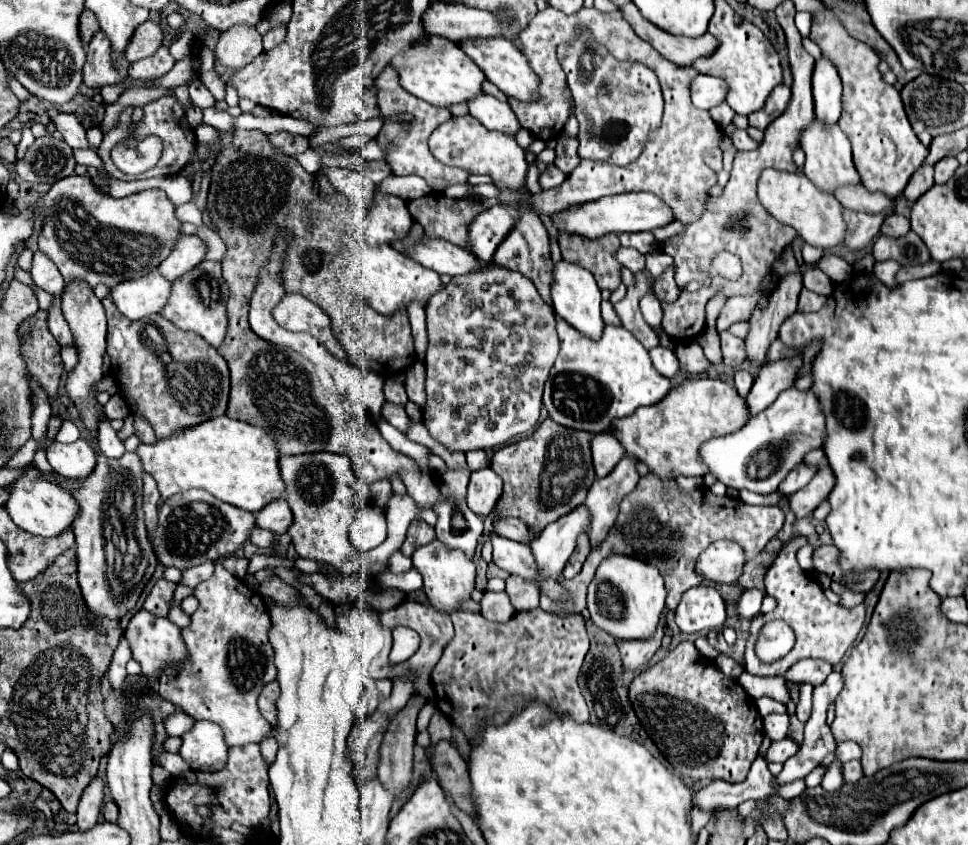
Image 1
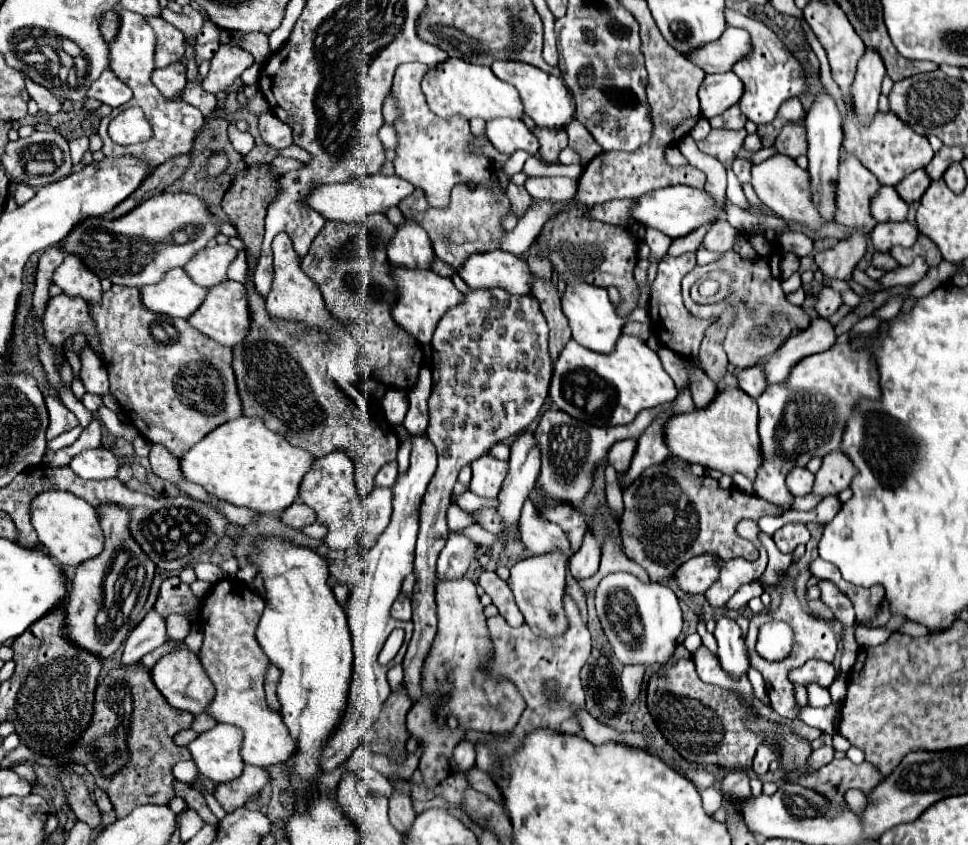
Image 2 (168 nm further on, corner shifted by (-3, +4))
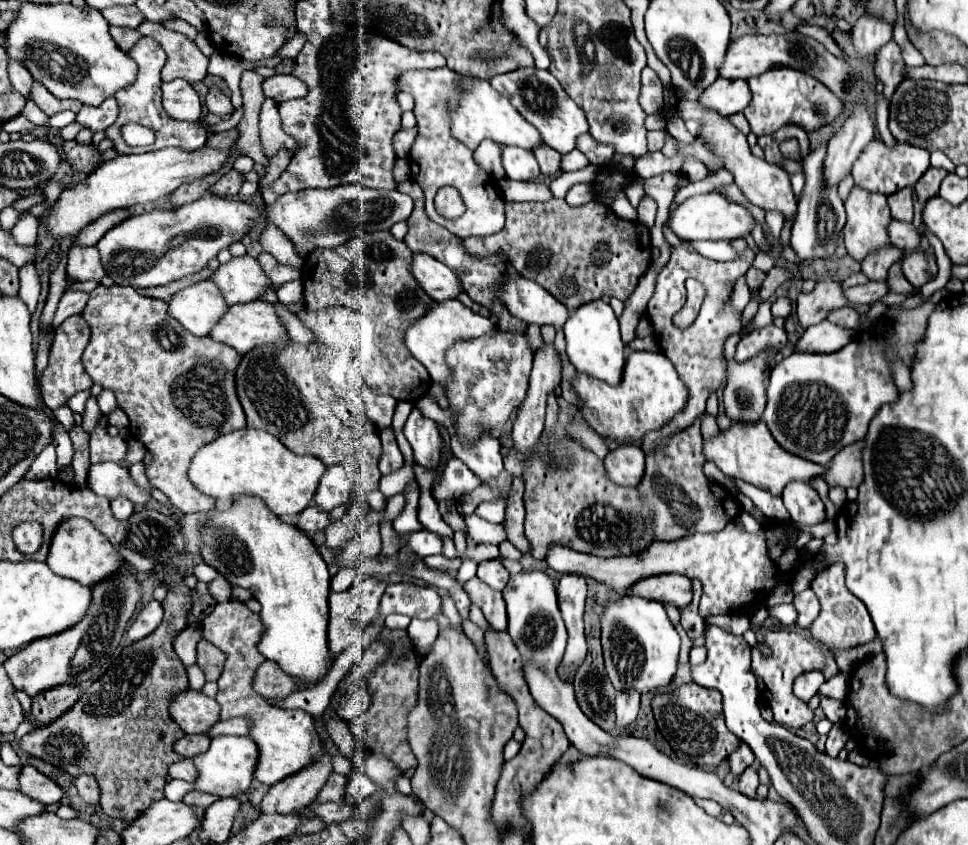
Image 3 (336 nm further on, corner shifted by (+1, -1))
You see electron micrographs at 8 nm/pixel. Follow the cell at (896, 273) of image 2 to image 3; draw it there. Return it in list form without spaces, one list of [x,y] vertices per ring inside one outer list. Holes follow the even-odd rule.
[[[867,282],[863,286],[847,288],[845,290],[845,296],[847,296],[847,302],[851,306],[857,306],[857,304],[873,304],[881,296],[885,296],[887,292],[889,292],[887,282]]]

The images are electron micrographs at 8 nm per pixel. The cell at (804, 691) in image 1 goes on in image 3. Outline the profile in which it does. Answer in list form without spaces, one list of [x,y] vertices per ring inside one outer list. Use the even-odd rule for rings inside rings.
[[[821,696],[821,710],[831,722],[843,722],[845,720],[845,704],[827,696]]]

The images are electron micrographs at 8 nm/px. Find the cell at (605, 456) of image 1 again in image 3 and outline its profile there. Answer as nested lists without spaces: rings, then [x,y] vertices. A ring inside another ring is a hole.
[[[623,444],[611,450],[605,458],[605,472],[609,480],[619,486],[637,486],[645,470],[645,454],[639,446]]]

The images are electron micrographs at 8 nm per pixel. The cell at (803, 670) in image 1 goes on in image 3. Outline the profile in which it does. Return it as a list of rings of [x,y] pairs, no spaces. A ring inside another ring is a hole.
[[[811,670],[811,672],[805,672],[805,674],[797,676],[797,682],[793,682],[793,692],[795,692],[797,698],[807,702],[819,692],[819,686],[823,682],[825,682],[823,674],[819,670]]]

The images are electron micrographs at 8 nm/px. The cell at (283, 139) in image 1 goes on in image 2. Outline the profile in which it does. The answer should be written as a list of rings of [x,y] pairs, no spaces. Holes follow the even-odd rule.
[[[255,145],[255,147],[243,157],[243,161],[245,161],[249,167],[253,167],[253,165],[267,165],[267,163],[271,163],[275,157],[277,157],[277,149],[269,147],[269,145],[261,145],[261,147]]]

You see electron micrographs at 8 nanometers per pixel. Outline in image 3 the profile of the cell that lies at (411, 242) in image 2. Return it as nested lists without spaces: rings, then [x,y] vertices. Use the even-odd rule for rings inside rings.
[[[415,252],[411,260],[411,274],[433,300],[457,298],[457,294],[463,292],[461,282],[453,274],[453,270],[433,256]]]

